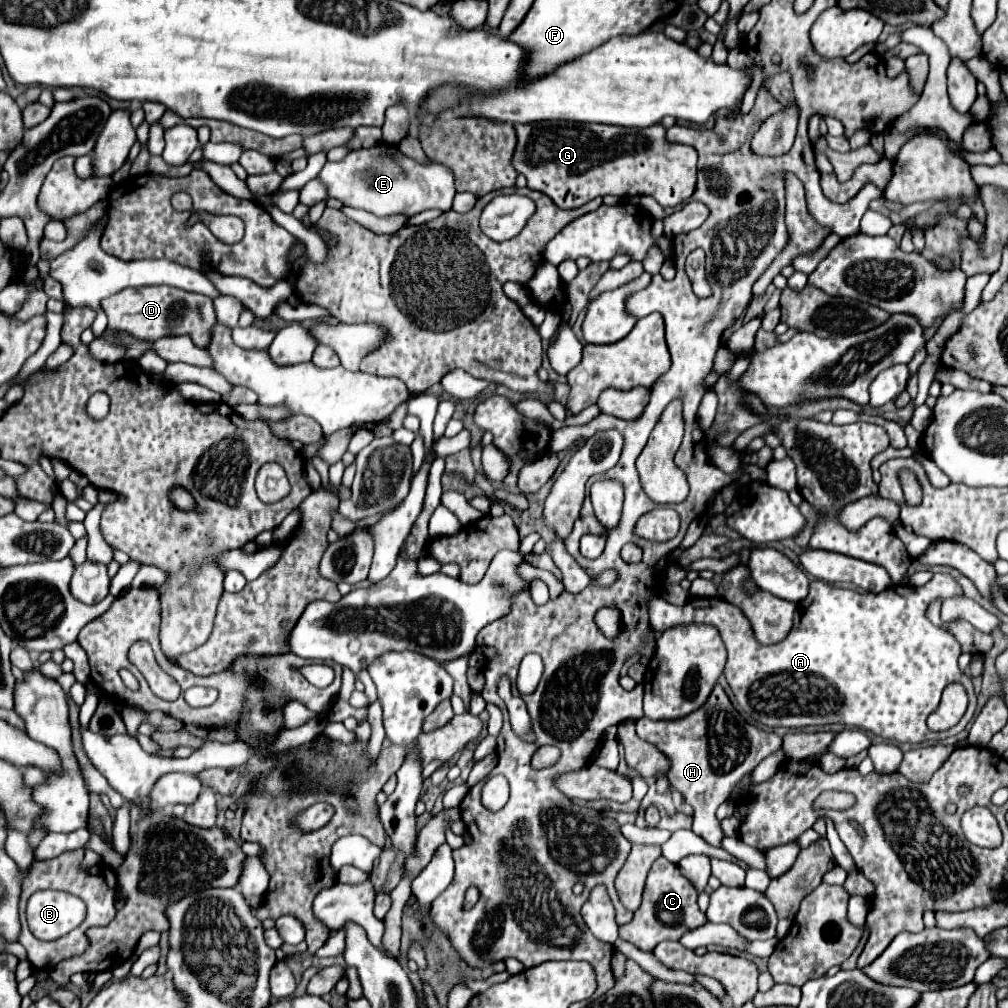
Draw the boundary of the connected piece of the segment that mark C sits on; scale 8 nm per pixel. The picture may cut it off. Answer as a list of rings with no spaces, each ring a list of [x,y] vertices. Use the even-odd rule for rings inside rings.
[[[659,857],[647,875],[643,903],[635,911],[633,921],[619,927],[619,937],[633,943],[641,951],[653,951],[661,941],[679,941],[685,931],[697,929],[705,923],[707,917],[697,907],[697,891],[693,883],[681,875],[675,863],[669,863],[665,857]]]

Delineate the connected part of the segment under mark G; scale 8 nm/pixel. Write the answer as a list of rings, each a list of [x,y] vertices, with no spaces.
[[[541,121],[541,125],[515,125],[515,131],[519,141],[513,167],[527,177],[529,189],[549,195],[561,209],[577,209],[599,195],[651,195],[663,207],[677,207],[695,191],[697,151],[667,141],[661,123],[639,129]]]

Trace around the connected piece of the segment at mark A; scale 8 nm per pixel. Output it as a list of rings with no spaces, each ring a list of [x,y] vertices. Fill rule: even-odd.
[[[945,573],[933,575],[933,579],[923,587],[903,587],[895,585],[881,593],[859,593],[853,589],[843,589],[829,585],[825,581],[813,581],[809,595],[799,603],[795,613],[793,629],[787,639],[777,645],[757,645],[753,637],[753,629],[749,629],[749,621],[741,609],[727,603],[719,597],[695,597],[687,601],[687,605],[677,607],[669,605],[663,597],[651,597],[647,601],[649,623],[657,633],[679,625],[679,623],[711,623],[719,629],[721,639],[727,647],[727,665],[725,677],[733,689],[739,705],[761,725],[767,727],[807,727],[807,725],[827,725],[827,723],[843,723],[849,727],[859,727],[871,731],[887,741],[895,743],[923,743],[923,741],[941,741],[953,737],[965,729],[971,721],[977,705],[977,697],[973,693],[971,677],[963,673],[957,665],[957,657],[961,655],[961,647],[949,633],[931,625],[925,617],[925,609],[929,601],[949,599],[955,595],[963,595],[959,583]],[[949,683],[961,683],[969,695],[969,707],[961,721],[947,731],[931,731],[927,727],[927,717],[939,705],[941,693]]]

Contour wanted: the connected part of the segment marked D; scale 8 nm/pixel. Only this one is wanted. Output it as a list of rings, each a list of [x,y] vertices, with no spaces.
[[[169,285],[123,289],[121,293],[103,299],[101,307],[109,319],[107,329],[111,333],[129,333],[139,341],[157,341],[167,335],[189,335],[197,347],[205,349],[209,345],[213,325],[217,323],[213,299]]]

